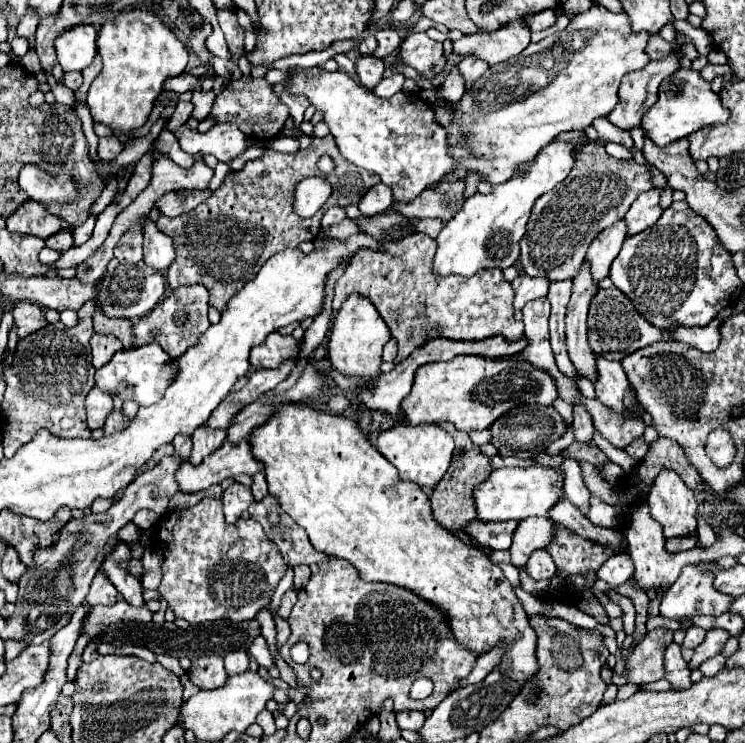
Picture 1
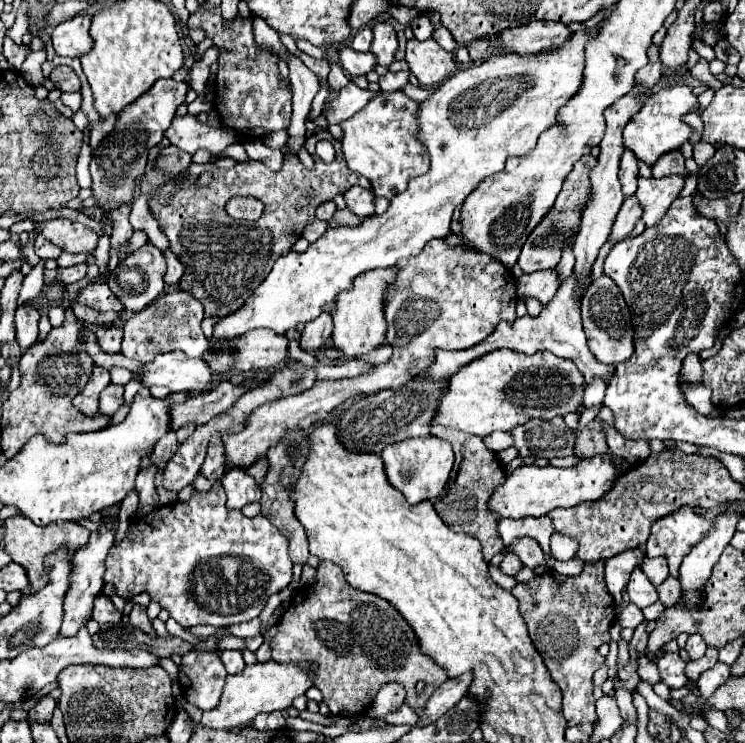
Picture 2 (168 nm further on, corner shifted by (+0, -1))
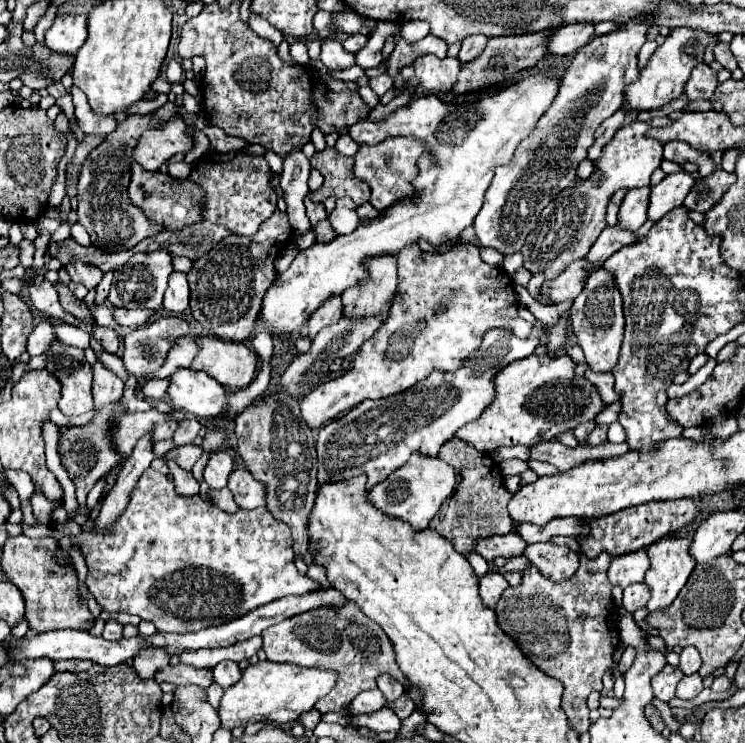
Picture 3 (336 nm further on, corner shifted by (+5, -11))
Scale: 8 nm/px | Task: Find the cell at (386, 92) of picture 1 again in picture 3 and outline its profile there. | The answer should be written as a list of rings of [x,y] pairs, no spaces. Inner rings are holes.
[[[388,73],[378,75],[378,77],[372,77],[372,79],[370,79],[370,87],[372,87],[372,91],[374,91],[378,97],[382,97],[388,89],[392,89],[392,77],[390,77]]]

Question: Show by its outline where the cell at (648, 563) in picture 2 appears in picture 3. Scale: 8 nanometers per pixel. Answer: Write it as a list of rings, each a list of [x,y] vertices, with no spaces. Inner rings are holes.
[[[634,583],[630,587],[624,589],[624,601],[622,601],[622,607],[630,613],[634,613],[636,609],[644,607],[650,599],[650,591],[646,587],[646,583]]]

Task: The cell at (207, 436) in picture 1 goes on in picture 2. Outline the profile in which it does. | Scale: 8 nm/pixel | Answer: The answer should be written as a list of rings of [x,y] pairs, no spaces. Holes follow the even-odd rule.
[[[219,433],[209,439],[207,455],[205,455],[205,463],[203,463],[203,467],[201,467],[201,473],[203,473],[207,479],[211,479],[211,481],[219,479],[219,477],[225,473],[225,465],[223,465],[223,445],[221,445]]]

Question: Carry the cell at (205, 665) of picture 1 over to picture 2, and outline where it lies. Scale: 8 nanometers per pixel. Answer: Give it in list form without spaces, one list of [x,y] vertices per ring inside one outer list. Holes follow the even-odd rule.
[[[191,651],[183,655],[179,683],[183,695],[199,709],[213,709],[219,703],[227,671],[217,653]]]

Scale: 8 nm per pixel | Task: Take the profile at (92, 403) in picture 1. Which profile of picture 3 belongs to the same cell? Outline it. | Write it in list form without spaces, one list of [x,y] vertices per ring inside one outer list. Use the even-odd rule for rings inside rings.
[[[54,339],[46,351],[46,369],[60,381],[62,397],[58,407],[64,415],[72,417],[94,409],[90,395],[92,367],[84,357],[84,349]]]

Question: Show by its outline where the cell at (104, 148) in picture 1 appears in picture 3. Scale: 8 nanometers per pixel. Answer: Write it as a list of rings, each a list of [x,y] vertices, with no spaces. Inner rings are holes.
[[[72,87],[72,97],[74,97],[74,115],[78,119],[78,125],[84,133],[112,133],[118,125],[118,119],[116,115],[98,115],[94,111],[90,111],[90,105],[88,105],[88,99],[86,95],[78,89],[78,87]]]

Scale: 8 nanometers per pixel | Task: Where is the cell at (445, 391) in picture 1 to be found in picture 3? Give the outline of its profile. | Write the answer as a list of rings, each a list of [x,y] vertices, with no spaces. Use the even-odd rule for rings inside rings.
[[[534,353],[526,359],[510,363],[496,377],[494,403],[482,413],[480,419],[462,427],[456,437],[474,445],[478,451],[494,451],[496,447],[528,445],[534,447],[550,441],[556,435],[574,429],[580,423],[594,421],[606,403],[600,399],[598,389],[588,379],[574,375],[576,363],[568,357],[552,357],[548,353]]]

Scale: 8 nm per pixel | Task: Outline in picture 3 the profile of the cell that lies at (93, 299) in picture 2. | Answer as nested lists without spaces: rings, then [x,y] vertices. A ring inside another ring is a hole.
[[[114,309],[114,317],[116,321],[126,327],[126,329],[138,329],[142,325],[148,323],[148,319],[154,315],[156,311],[140,311],[140,309]]]

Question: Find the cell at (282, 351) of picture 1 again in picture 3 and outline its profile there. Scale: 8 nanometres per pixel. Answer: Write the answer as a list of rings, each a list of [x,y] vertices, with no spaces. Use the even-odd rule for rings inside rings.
[[[198,335],[196,347],[198,353],[190,365],[192,371],[204,371],[226,389],[242,389],[254,381],[258,355],[246,343]]]

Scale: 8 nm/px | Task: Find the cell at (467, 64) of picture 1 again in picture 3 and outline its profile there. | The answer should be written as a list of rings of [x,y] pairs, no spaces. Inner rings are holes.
[[[468,35],[468,37],[462,41],[462,49],[460,49],[460,53],[458,53],[458,59],[460,59],[462,63],[468,63],[468,61],[476,59],[476,57],[484,51],[486,43],[488,43],[488,37],[486,37],[486,35]]]

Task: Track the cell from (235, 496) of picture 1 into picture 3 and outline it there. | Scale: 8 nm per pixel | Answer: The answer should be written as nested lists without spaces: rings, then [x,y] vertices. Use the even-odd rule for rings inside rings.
[[[248,469],[232,471],[228,479],[228,489],[242,509],[256,509],[266,505],[266,485],[258,483]]]

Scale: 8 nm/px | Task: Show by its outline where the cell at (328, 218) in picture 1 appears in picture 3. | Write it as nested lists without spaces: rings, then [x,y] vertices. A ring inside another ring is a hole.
[[[306,199],[304,205],[306,205],[306,215],[308,215],[308,219],[310,219],[312,225],[328,217],[328,213],[326,213],[326,209],[324,209],[322,203],[314,203],[314,201],[308,201],[308,199]]]

